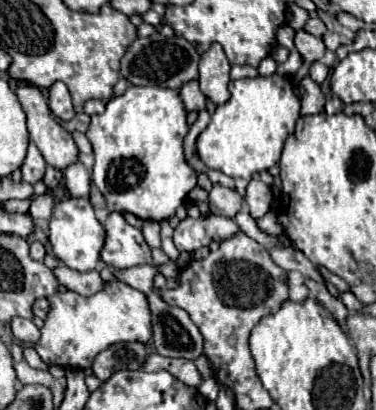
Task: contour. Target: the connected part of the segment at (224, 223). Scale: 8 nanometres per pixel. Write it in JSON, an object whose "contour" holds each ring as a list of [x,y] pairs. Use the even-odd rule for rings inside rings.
{"contour":[[[210,215],[210,217],[186,217],[174,229],[174,245],[180,253],[192,253],[200,247],[208,247],[212,241],[222,243],[238,233],[238,225],[230,217]]]}

